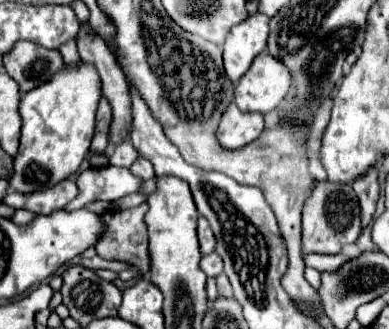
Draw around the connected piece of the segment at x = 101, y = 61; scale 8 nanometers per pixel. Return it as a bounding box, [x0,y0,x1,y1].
[78,23,132,147]

